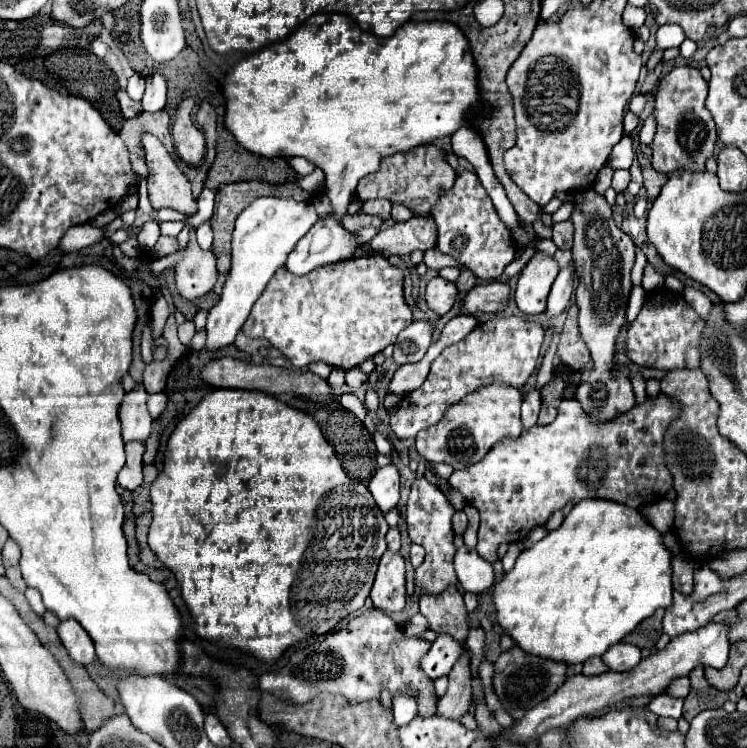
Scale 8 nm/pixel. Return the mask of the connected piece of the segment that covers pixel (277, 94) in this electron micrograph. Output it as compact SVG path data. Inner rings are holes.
M334 12L334 14L314 14L314 18L306 20L290 38L282 40L282 42L274 42L276 46L268 46L266 50L260 50L258 54L246 56L238 66L232 68L232 72L226 76L224 82L224 98L226 98L226 128L232 130L232 134L236 136L238 144L244 146L246 150L258 154L258 156L268 156L268 158L276 158L276 156L304 156L308 162L314 162L314 166L322 168L326 174L326 196L330 200L330 212L318 220L308 234L304 234L304 238L294 246L294 250L290 252L288 260L286 260L286 268L296 274L296 276L304 276L310 274L312 270L326 266L326 264L334 264L338 260L344 258L352 258L356 256L358 250L362 250L362 242L358 238L356 232L350 232L342 226L342 218L348 212L348 204L354 198L354 190L360 178L374 174L380 170L380 162L386 156L398 154L398 152L410 152L418 146L424 146L436 138L444 138L444 136L452 136L458 128L468 126L470 114L482 104L482 94L478 88L478 68L476 68L473 56L470 51L470 42L466 42L466 36L462 34L462 30L458 26L454 26L452 22L440 22L440 20L432 20L432 22L406 22L402 24L392 36L380 38L374 36L372 32L364 32L350 16Z

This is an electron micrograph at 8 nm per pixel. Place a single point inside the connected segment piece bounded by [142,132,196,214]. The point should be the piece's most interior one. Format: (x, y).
(167, 187)

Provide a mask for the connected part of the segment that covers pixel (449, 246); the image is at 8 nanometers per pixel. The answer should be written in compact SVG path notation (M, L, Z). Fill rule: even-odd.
M474 172L458 174L454 190L450 190L450 194L444 194L438 200L438 206L434 206L432 216L438 226L436 248L442 254L448 254L458 260L462 266L470 268L480 280L500 278L504 266L514 260L516 242L502 226L502 222L498 222L498 214Z

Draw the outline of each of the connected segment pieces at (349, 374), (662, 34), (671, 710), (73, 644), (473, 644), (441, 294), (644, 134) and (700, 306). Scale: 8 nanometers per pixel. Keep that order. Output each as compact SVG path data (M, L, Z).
M358 366L352 368L352 370L346 370L346 386L348 386L352 392L358 390L366 380L368 380L368 374L364 374Z
M676 24L660 26L658 32L656 32L656 48L658 48L658 50L678 48L682 40L684 40L684 34L682 34L680 26L676 26Z
M664 692L664 694L654 696L650 700L648 708L654 714L658 714L658 716L670 716L670 718L676 718L678 720L682 716L682 704L684 704L682 698L674 698L674 696L670 696L670 694Z
M70 620L70 622L60 622L58 626L58 636L64 644L64 648L68 650L70 658L80 664L80 666L88 666L96 660L96 652L94 652L94 642L92 638L86 634L86 630L82 630L82 626L78 626L78 622Z
M479 626L472 628L465 641L466 648L472 653L470 668L472 676L479 675L479 665L484 658L485 633Z
M436 276L426 284L424 302L436 314L448 314L456 302L456 294L458 294L458 290L456 290L454 282L448 282L448 280Z
M654 116L646 118L646 122L642 124L638 136L640 136L640 142L642 142L644 146L650 146L650 144L652 144L652 138L654 138Z
M684 288L684 298L686 302L696 310L696 314L706 320L712 312L712 302L710 298L702 292L702 290L696 290L696 288Z

